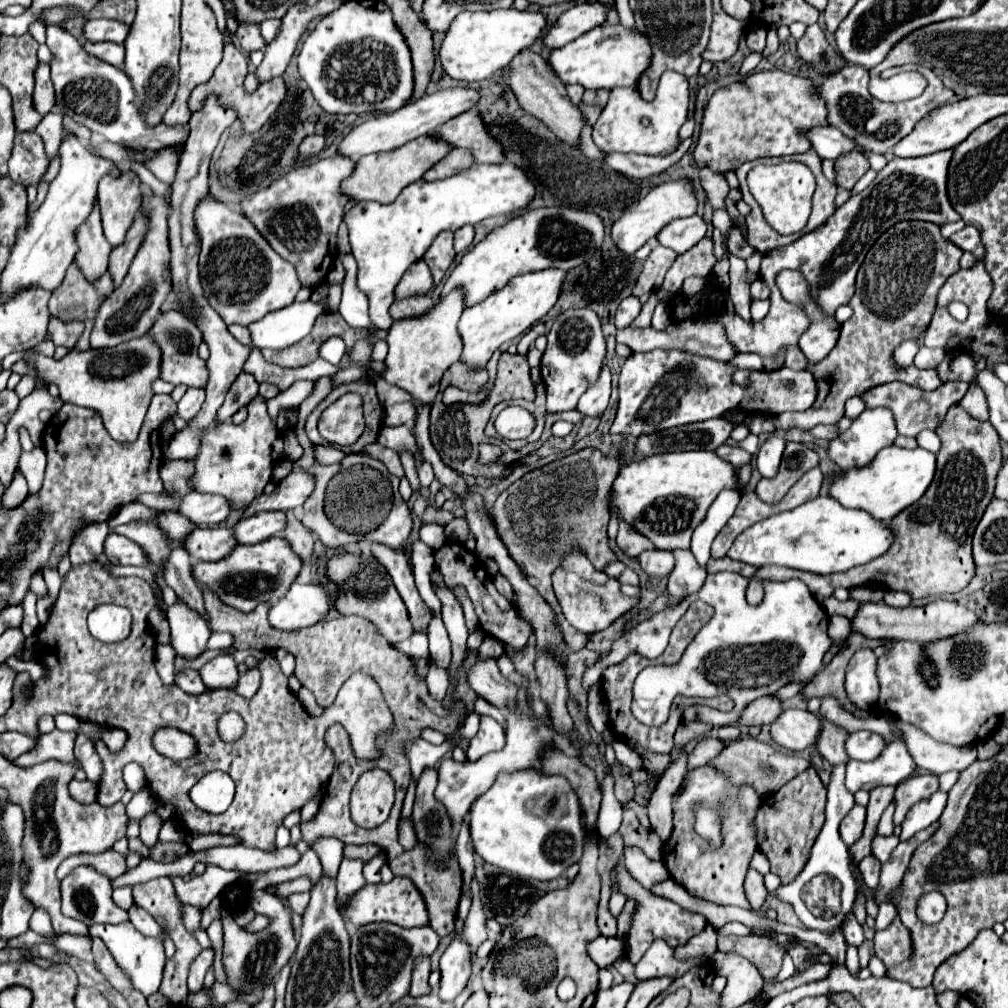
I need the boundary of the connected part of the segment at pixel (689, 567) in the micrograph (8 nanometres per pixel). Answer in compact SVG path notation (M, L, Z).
M676 550L674 558L676 558L676 568L668 576L670 606L676 606L682 596L698 592L706 580L706 568L696 562L690 550Z

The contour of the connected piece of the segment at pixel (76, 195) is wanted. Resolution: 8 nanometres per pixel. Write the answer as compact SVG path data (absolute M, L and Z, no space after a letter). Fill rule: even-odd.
M66 136L60 144L60 172L50 182L48 196L44 204L28 218L28 224L20 228L18 240L12 248L6 270L2 272L2 292L4 296L16 294L20 288L42 286L44 290L56 290L66 274L66 268L72 264L76 254L76 228L92 212L96 198L98 180L104 174L118 174L114 162L94 156L82 146L76 136Z

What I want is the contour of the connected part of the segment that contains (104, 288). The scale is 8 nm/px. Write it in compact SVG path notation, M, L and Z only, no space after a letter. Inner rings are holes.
M104 272L104 276L100 276L100 280L96 280L96 290L102 294L102 296L108 296L112 290L114 290L114 284L112 284L112 276L108 276L108 272Z

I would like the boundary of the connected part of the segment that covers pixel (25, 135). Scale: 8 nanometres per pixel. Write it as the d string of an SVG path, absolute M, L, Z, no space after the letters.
M34 130L16 134L8 168L12 180L24 186L32 186L40 182L40 178L48 168L48 158L44 152L44 144Z

